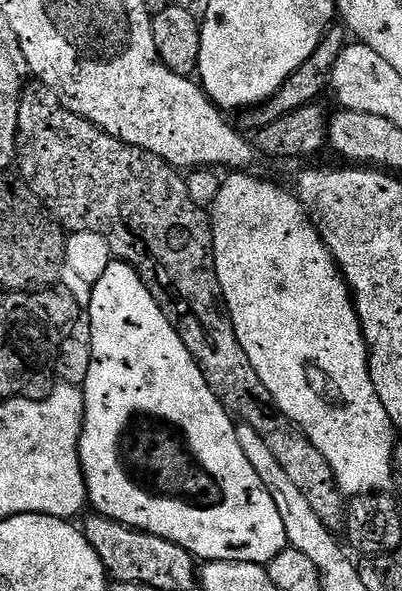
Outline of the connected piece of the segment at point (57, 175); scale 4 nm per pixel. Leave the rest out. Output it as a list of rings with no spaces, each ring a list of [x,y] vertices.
[[[41,83],[27,84],[20,99],[16,169],[28,183],[28,187],[32,187],[36,196],[54,214],[55,221],[63,229],[76,233],[87,229],[104,235],[110,244],[111,254],[117,260],[127,261],[138,272],[140,279],[156,299],[160,311],[164,311],[164,315],[180,335],[184,347],[188,347],[192,359],[200,367],[216,399],[220,399],[224,408],[241,424],[252,427],[260,434],[260,439],[268,443],[272,455],[276,455],[280,467],[284,467],[288,479],[292,479],[300,495],[308,499],[312,511],[320,515],[324,527],[328,527],[335,535],[341,534],[346,528],[347,498],[338,489],[328,459],[324,459],[324,455],[320,455],[320,451],[312,447],[302,430],[279,411],[272,395],[268,395],[264,383],[260,383],[256,367],[248,363],[248,355],[244,355],[244,347],[240,347],[240,339],[236,339],[220,279],[216,275],[210,214],[192,203],[186,177],[164,159],[140,147],[132,147],[108,135],[91,121],[85,121],[80,115],[68,111],[58,96]]]

